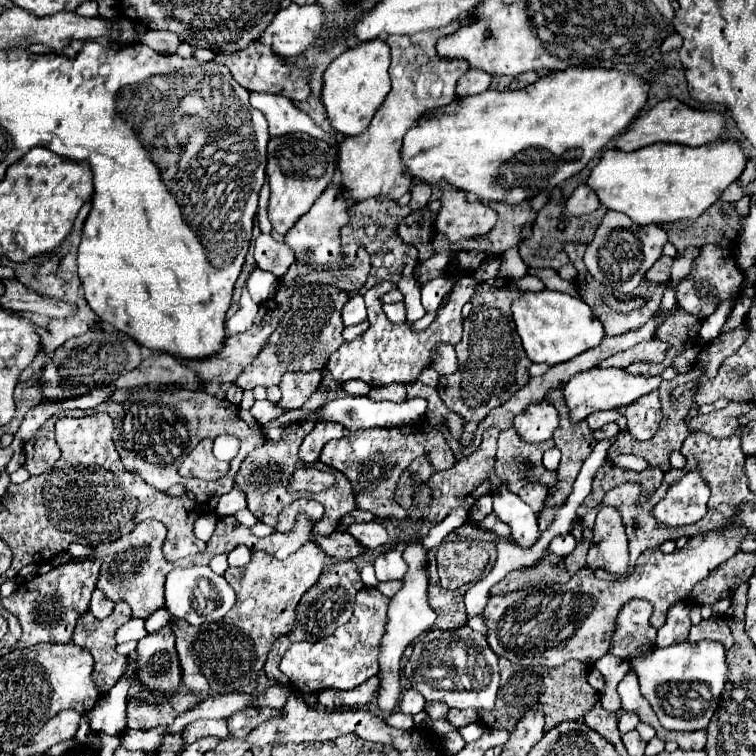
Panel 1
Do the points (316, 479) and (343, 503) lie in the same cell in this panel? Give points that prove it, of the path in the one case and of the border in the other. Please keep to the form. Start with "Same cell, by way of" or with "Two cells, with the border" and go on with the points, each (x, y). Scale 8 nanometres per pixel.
Two cells, with the border (310, 495), (313, 493), (329, 490), (331, 487), (335, 486), (335, 476), (332, 473), (325, 473), (325, 471), (317, 469), (316, 467), (312, 466)

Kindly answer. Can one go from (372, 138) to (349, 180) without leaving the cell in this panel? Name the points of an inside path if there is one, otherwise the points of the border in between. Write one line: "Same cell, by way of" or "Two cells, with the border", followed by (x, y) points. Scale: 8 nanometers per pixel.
Same cell, by way of (367, 156)

